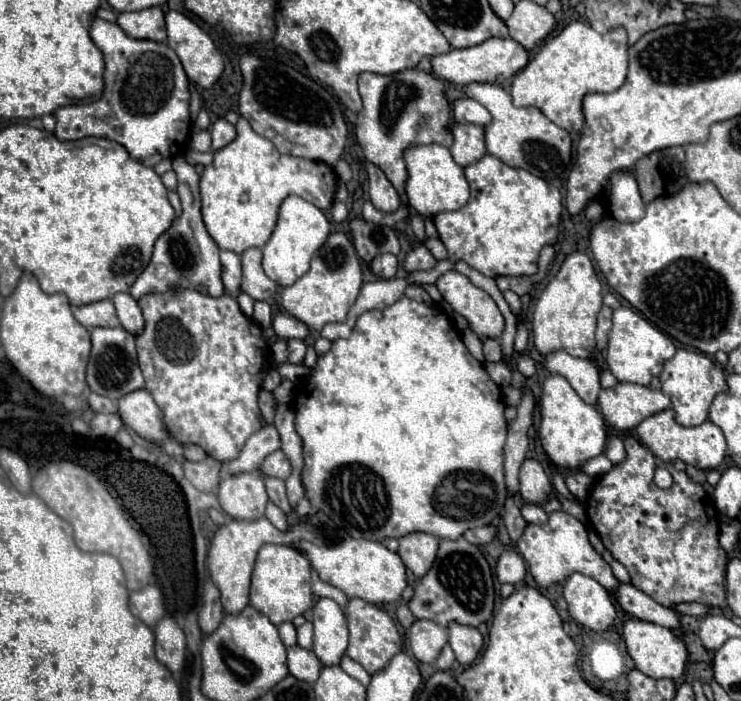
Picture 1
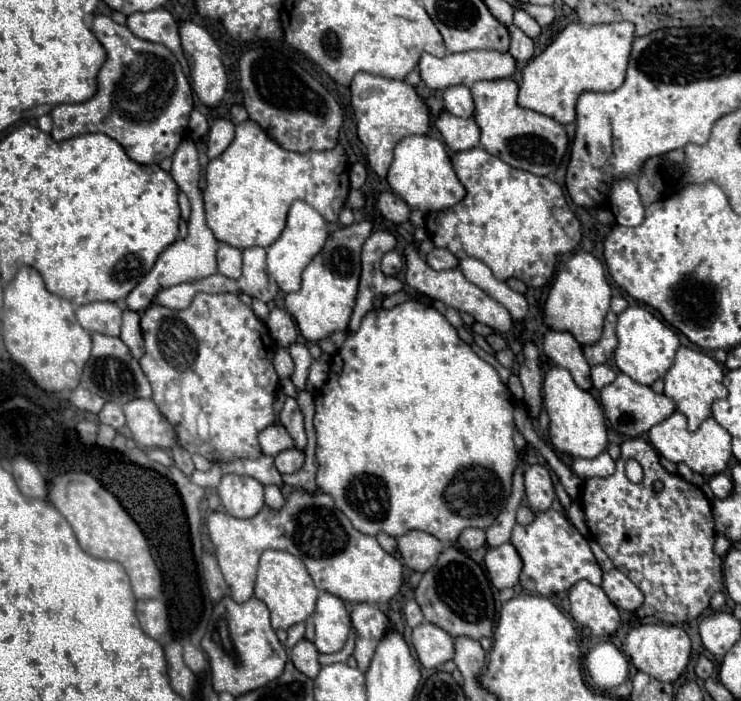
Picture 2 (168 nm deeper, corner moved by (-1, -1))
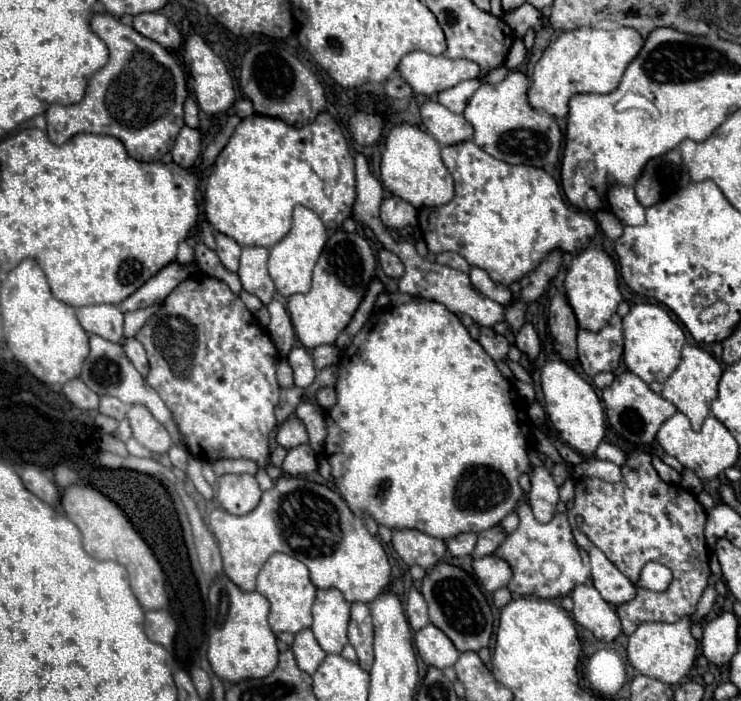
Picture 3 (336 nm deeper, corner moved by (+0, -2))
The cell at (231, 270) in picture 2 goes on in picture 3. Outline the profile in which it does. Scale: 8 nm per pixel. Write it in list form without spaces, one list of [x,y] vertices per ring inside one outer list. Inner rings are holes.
[[[216,232],[216,254],[220,258],[220,262],[230,270],[230,272],[236,272],[238,270],[238,260],[240,260],[240,244],[236,240],[232,240],[230,236],[226,234],[220,234]]]

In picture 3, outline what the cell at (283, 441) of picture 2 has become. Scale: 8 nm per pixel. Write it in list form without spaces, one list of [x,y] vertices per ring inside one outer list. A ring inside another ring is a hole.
[[[290,416],[284,424],[280,424],[276,440],[284,448],[294,448],[294,446],[300,446],[300,444],[308,442],[308,432],[296,416]]]

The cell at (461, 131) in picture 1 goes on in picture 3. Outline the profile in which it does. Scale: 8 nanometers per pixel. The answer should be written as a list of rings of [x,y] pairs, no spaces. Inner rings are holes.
[[[426,100],[420,106],[420,116],[422,116],[426,130],[442,146],[452,146],[452,144],[458,144],[464,140],[472,140],[474,130],[464,120],[464,116],[450,112],[446,106],[442,106],[434,100]]]

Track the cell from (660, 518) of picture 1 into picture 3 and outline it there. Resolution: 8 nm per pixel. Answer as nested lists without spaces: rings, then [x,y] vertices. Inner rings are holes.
[[[632,452],[628,462],[622,466],[622,474],[624,478],[616,484],[604,482],[600,478],[578,478],[574,482],[576,488],[576,496],[574,496],[574,508],[568,510],[568,520],[570,526],[584,532],[588,536],[588,540],[606,554],[606,558],[634,584],[638,584],[640,578],[640,570],[646,562],[660,562],[664,566],[668,566],[674,574],[672,584],[666,592],[650,592],[646,588],[636,588],[636,596],[634,600],[620,604],[616,608],[618,618],[622,620],[622,632],[626,636],[630,636],[634,632],[634,628],[638,628],[638,624],[642,622],[678,622],[684,616],[692,616],[696,612],[696,604],[706,588],[708,576],[710,576],[710,568],[708,568],[708,548],[706,548],[706,540],[704,540],[704,524],[706,524],[706,510],[702,508],[702,504],[696,500],[696,496],[676,484],[668,484],[664,482],[658,472],[654,470],[652,462],[650,462],[650,454],[646,452]]]

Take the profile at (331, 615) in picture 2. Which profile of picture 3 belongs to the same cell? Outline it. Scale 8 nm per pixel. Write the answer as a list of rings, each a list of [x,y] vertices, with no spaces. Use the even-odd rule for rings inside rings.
[[[336,588],[318,590],[312,606],[312,632],[328,654],[340,654],[348,642],[348,624],[350,619],[350,602],[344,600],[342,592]]]

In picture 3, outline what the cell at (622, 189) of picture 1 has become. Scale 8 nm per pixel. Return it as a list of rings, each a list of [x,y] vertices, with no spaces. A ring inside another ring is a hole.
[[[614,184],[608,192],[608,202],[614,212],[614,216],[624,226],[642,226],[644,224],[644,206],[638,202],[634,188]]]

